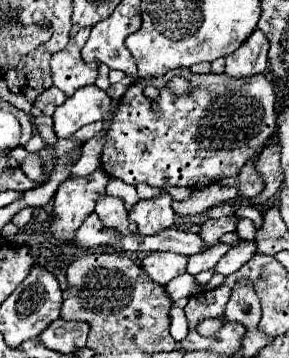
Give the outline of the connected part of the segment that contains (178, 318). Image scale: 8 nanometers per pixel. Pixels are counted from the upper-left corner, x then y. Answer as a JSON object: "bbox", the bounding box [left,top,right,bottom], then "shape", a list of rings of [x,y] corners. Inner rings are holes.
{"bbox":[171,307,187,341],"shape":[[[173,307],[171,309],[171,335],[175,341],[181,341],[181,337],[187,333],[187,319],[183,309]]]}

